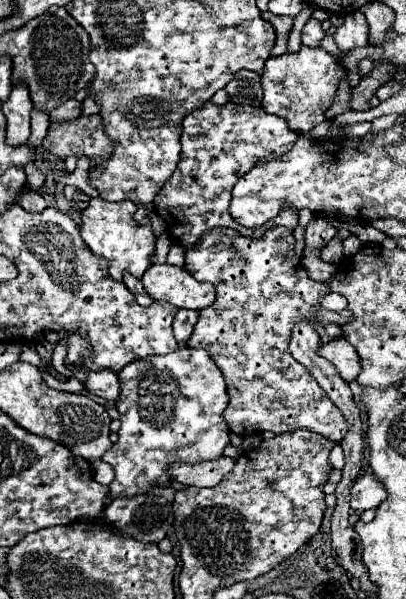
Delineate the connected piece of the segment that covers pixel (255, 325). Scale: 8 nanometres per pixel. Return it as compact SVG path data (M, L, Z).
M269 228L263 238L245 238L239 236L237 230L207 230L203 238L191 250L185 252L185 268L191 272L191 276L199 282L211 282L215 286L217 298L215 302L201 310L199 322L195 324L195 330L191 338L187 340L187 346L191 348L203 348L209 352L211 360L219 366L223 372L223 378L227 382L227 394L229 394L229 406L223 412L223 418L227 420L233 434L249 436L259 432L273 432L273 434L285 434L293 432L297 428L307 428L317 434L323 434L331 442L341 442L349 422L343 418L343 412L323 394L321 386L311 378L309 370L295 362L289 354L289 338L291 338L291 326L297 320L307 318L313 322L315 318L327 324L345 324L351 318L349 310L341 312L327 312L319 306L319 298L329 292L329 284L315 282L307 276L307 272L301 268L301 260L295 254L295 236L289 228Z

